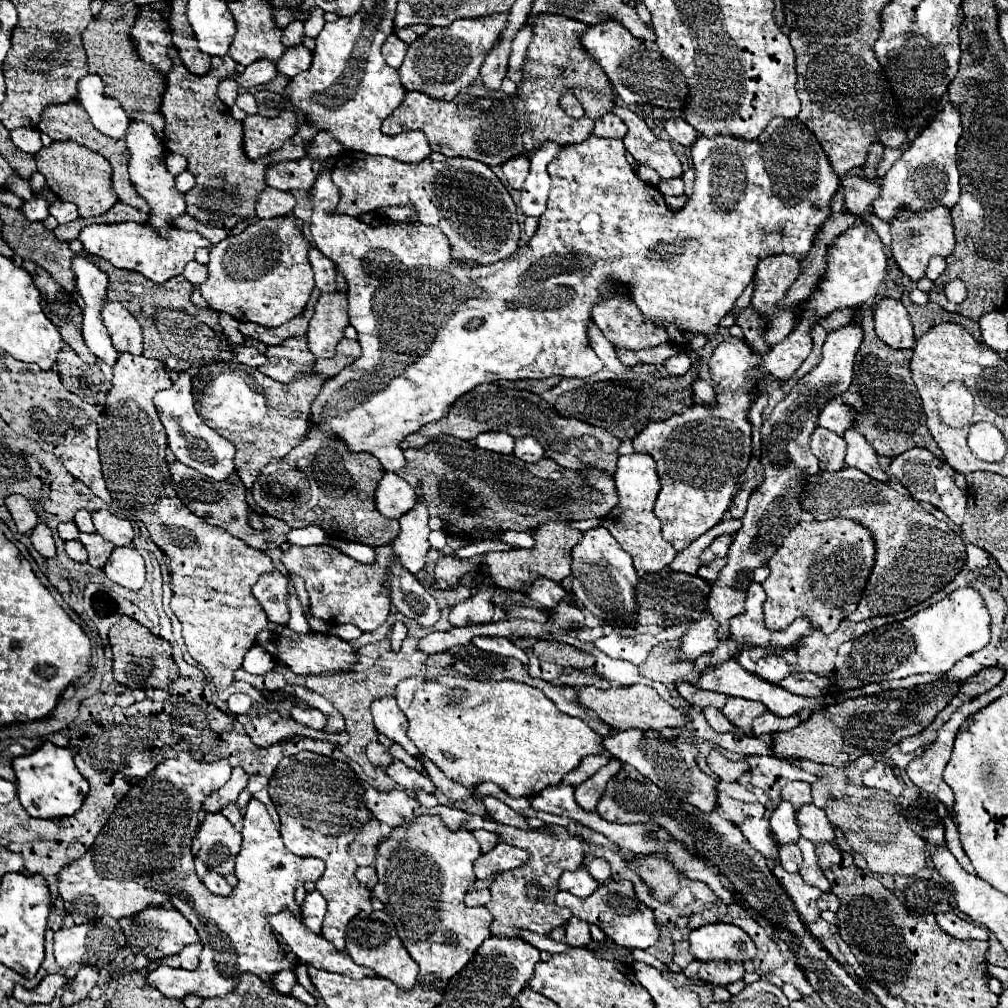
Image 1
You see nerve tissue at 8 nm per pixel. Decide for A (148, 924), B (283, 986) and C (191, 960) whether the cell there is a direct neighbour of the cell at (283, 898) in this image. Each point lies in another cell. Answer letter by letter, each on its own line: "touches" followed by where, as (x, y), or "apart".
A: touches (189, 922)
B: touches (284, 969)
C: touches (198, 959)

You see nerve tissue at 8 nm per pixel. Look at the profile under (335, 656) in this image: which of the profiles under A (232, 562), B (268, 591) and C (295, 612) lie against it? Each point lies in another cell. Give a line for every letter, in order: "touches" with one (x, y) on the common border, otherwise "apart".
A: touches (260, 631)
B: touches (278, 623)
C: touches (297, 630)

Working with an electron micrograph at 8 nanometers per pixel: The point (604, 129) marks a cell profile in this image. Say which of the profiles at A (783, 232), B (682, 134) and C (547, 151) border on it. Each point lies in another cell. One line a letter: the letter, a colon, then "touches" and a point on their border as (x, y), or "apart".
A: touches (606, 137)
B: apart
C: apart

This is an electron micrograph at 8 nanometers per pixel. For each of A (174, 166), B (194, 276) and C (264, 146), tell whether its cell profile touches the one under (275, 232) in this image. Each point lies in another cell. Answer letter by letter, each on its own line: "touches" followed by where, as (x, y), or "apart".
A: apart
B: touches (206, 278)
C: apart

